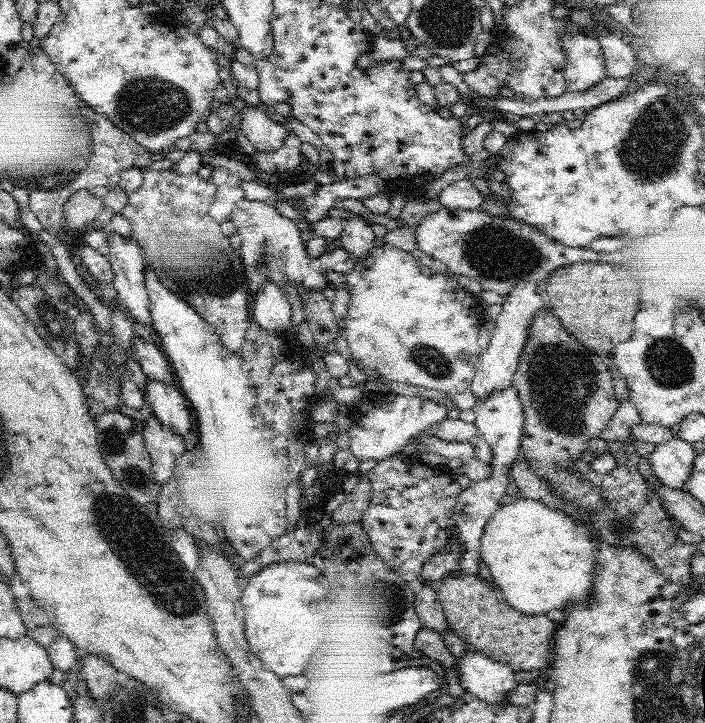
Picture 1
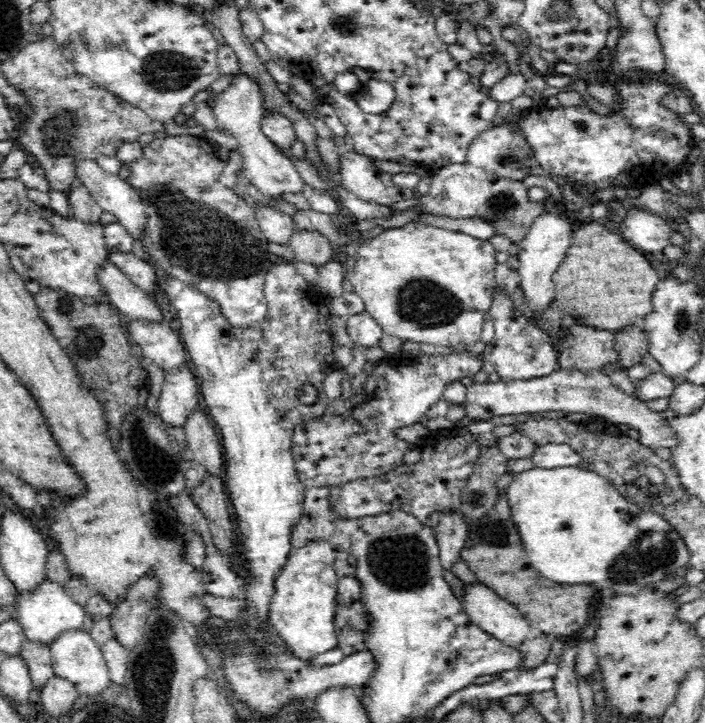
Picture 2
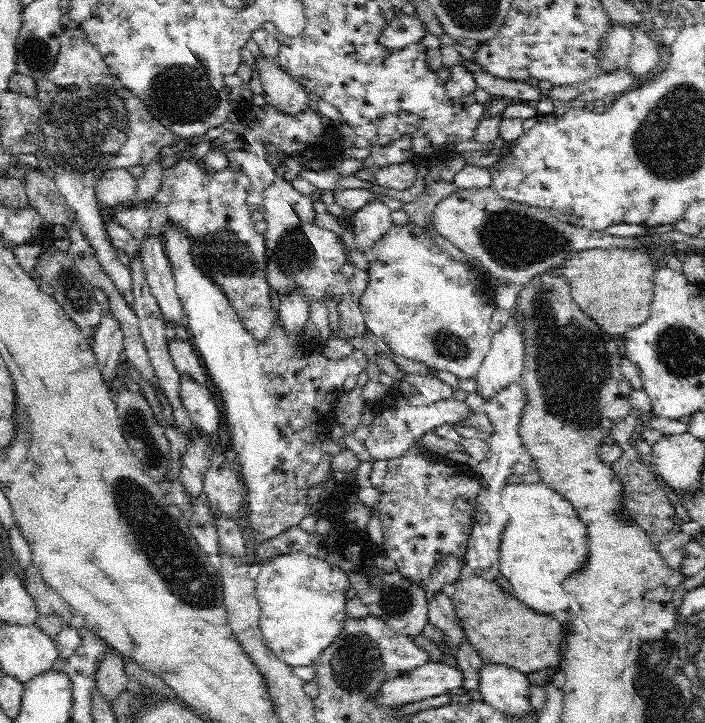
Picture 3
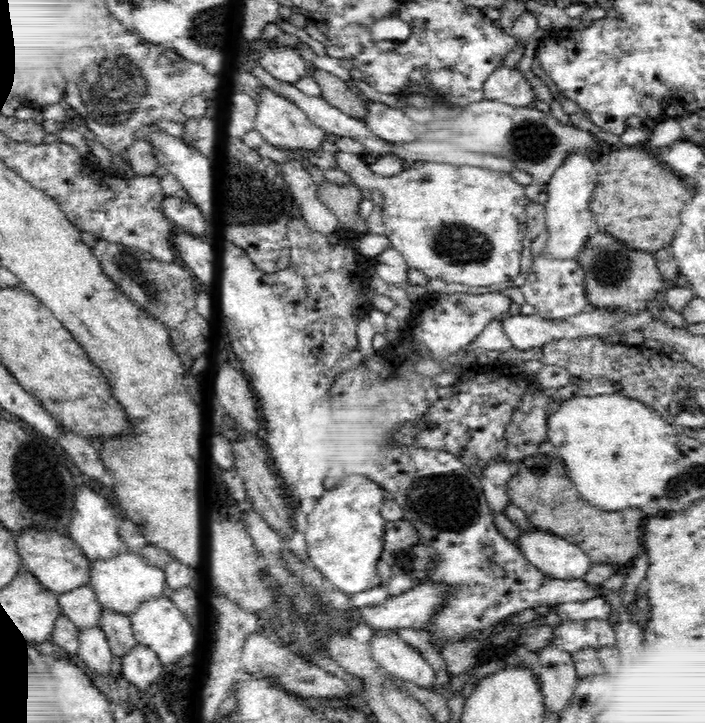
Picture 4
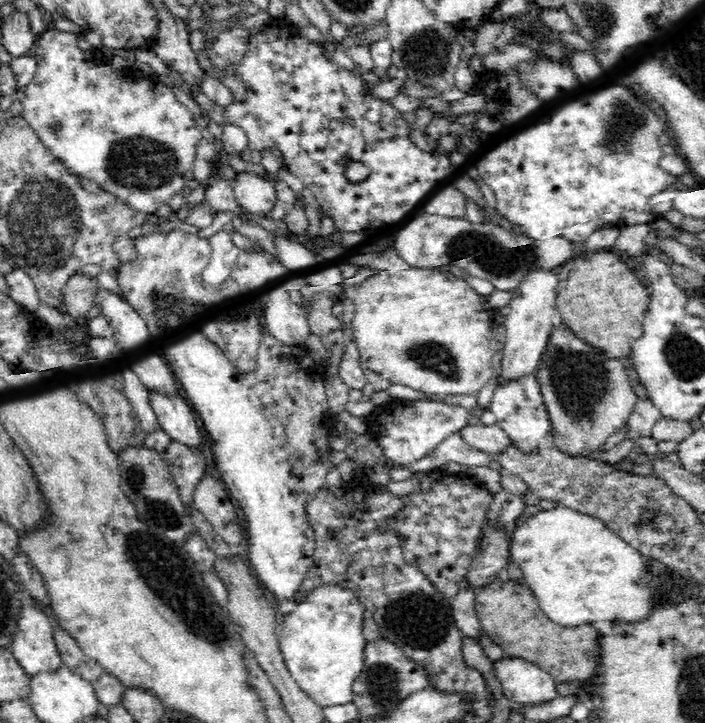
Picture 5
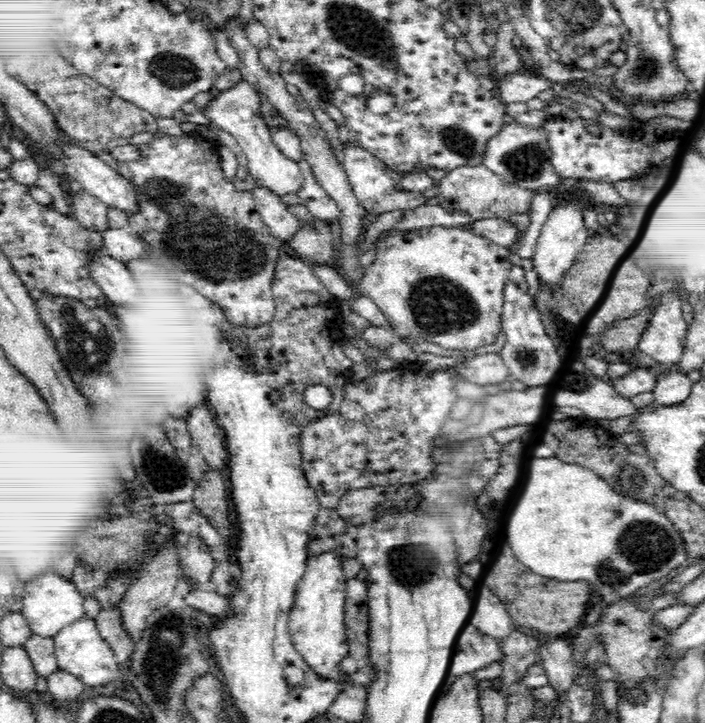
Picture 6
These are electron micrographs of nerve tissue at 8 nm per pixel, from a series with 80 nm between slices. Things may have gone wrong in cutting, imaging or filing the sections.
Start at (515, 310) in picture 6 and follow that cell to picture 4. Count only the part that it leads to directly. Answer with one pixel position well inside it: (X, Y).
(555, 287)

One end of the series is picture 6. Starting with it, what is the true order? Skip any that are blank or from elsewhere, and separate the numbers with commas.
6, 2, 4, 5, 1, 3

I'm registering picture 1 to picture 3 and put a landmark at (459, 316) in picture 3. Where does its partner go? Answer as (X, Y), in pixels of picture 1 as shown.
(448, 337)

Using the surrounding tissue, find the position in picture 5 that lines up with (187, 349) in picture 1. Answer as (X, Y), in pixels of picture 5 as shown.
(200, 370)

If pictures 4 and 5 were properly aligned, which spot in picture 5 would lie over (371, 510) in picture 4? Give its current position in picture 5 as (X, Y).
(345, 625)

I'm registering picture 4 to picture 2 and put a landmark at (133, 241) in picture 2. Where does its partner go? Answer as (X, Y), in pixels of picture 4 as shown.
(195, 196)

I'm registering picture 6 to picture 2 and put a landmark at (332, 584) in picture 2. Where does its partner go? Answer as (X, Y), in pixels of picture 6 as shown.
(347, 590)

